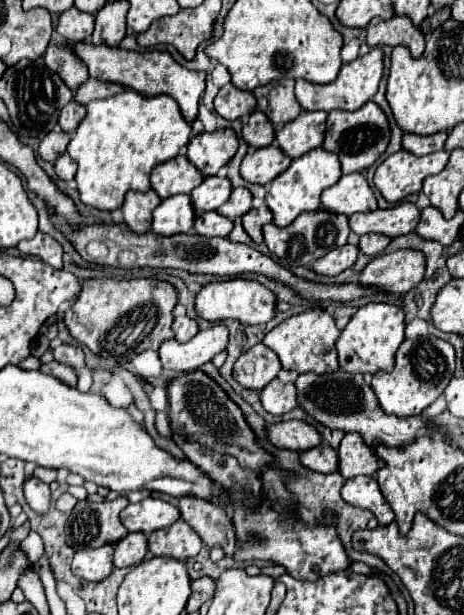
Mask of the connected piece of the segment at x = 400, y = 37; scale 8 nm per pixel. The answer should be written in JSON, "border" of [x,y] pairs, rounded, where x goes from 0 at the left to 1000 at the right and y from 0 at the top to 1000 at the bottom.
{"border":[[[845,26],[841,33],[823,33],[823,29],[806,29],[793,42],[789,42],[789,72],[793,75],[858,75],[871,72],[884,78],[892,94],[905,94],[914,85],[914,55],[905,52],[901,42],[884,39],[884,33],[875,33],[875,26]]]}

